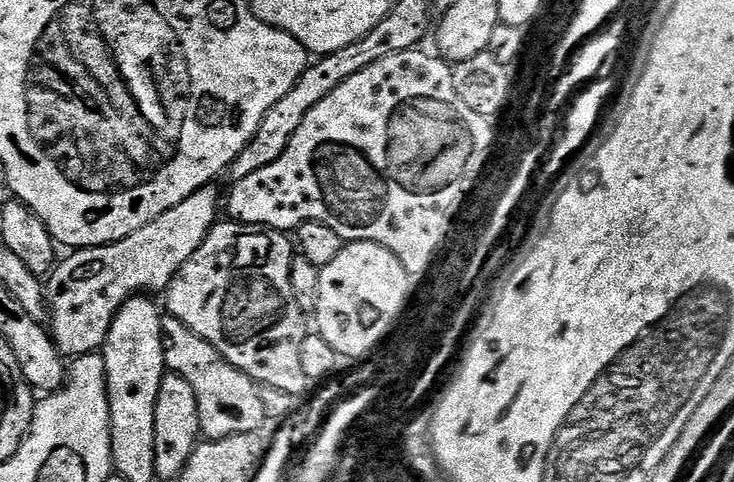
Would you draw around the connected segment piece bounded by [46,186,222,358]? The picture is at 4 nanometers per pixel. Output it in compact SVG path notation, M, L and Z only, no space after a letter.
M215 187L199 188L192 196L187 196L181 204L166 210L154 222L142 226L134 234L112 244L97 244L94 248L82 248L68 254L55 265L50 279L46 284L46 292L50 297L50 316L52 324L50 331L57 348L65 357L84 358L87 352L99 353L103 349L108 331L112 328L112 321L116 312L133 296L141 294L163 293L168 283L182 270L182 266L208 237L208 232L218 223L216 215L222 212L222 196L215 192Z

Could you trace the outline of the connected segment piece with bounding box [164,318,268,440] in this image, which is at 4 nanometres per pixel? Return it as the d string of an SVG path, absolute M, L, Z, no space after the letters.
M165 319L164 339L167 371L190 382L198 398L200 429L208 440L225 440L227 436L250 434L265 427L268 416L256 381L238 370L214 345L194 334L181 320Z

